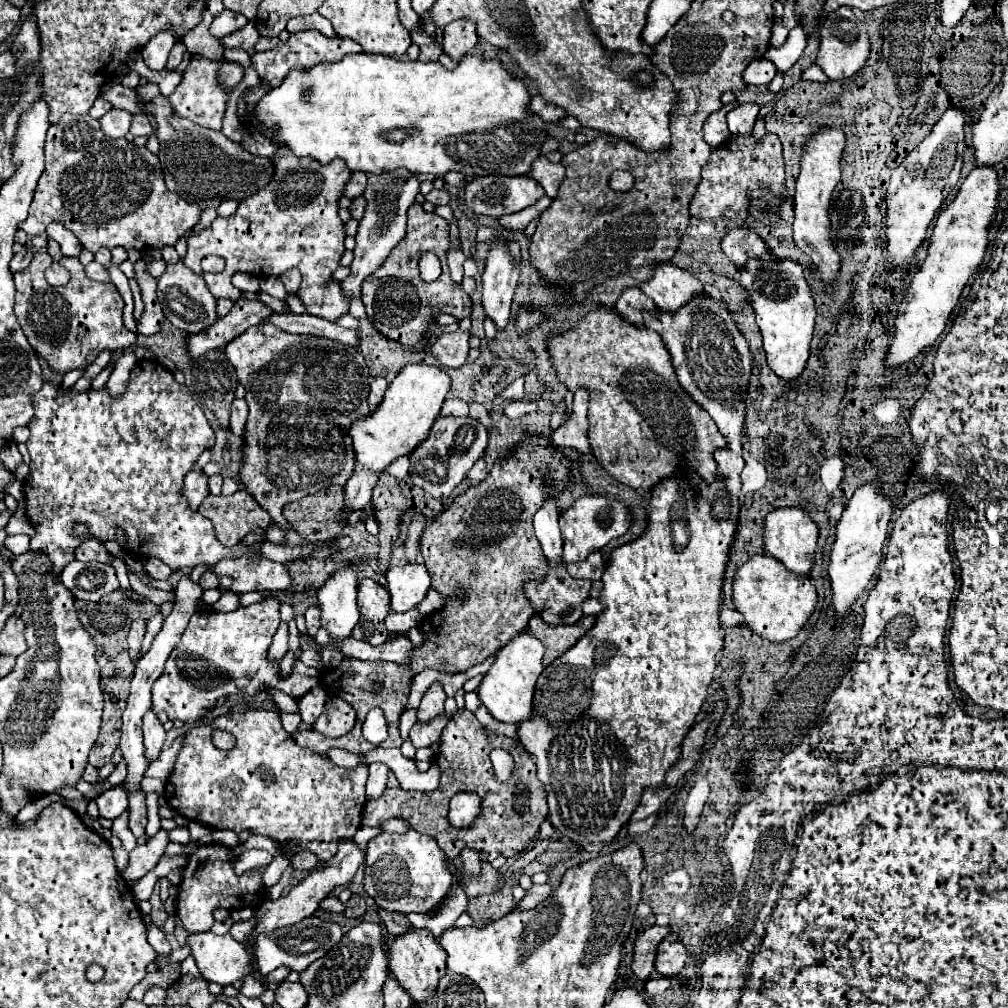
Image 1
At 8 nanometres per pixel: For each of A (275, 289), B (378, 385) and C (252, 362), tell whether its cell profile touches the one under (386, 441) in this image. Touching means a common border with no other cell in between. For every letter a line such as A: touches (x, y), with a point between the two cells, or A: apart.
A: apart
B: touches (382, 397)
C: touches (351, 436)

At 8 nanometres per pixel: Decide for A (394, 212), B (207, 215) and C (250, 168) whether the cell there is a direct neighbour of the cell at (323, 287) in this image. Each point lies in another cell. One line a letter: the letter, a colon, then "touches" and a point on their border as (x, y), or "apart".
A: touches (343, 292)
B: touches (205, 228)
C: touches (267, 184)

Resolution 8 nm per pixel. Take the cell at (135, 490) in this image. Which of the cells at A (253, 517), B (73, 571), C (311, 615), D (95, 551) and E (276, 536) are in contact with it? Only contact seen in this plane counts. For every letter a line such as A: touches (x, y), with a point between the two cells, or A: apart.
A: touches (215, 532)
B: touches (65, 565)
C: apart
D: touches (75, 548)
E: touches (272, 542)

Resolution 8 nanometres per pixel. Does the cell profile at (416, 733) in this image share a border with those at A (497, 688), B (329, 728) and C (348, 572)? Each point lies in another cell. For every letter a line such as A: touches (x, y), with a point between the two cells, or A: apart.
A: apart
B: apart
C: apart

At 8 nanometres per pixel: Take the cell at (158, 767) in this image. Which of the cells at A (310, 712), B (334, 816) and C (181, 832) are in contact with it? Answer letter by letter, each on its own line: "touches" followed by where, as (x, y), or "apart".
A: apart
B: touches (175, 758)
C: apart

